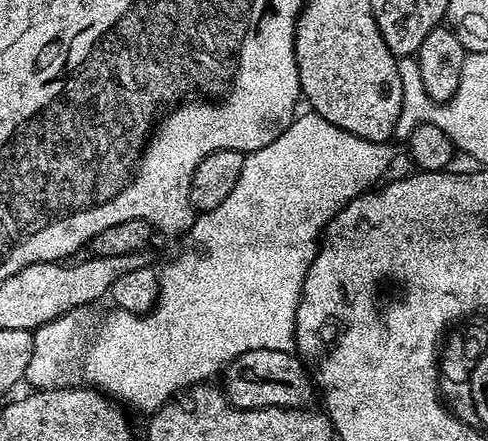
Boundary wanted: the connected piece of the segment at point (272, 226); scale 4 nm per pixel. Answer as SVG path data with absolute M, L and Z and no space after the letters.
M311 111L301 112L293 117L292 122L274 139L274 143L266 143L266 147L256 149L253 153L245 156L242 163L242 173L238 175L238 181L218 203L208 213L201 213L192 222L188 228L186 236L183 238L184 250L169 263L163 270L158 273L160 282L160 294L156 296L156 303L152 307L151 313L131 313L121 309L109 308L109 313L97 323L92 317L83 317L85 314L80 311L64 313L58 319L50 323L41 325L34 333L34 355L30 355L30 363L24 372L24 381L27 382L33 390L37 389L63 389L71 386L81 377L85 386L99 390L107 394L113 401L129 410L137 409L143 415L151 415L163 405L168 404L173 395L181 391L187 391L193 385L208 383L213 380L212 376L219 374L228 362L234 360L238 355L246 351L255 349L269 349L270 351L293 352L296 348L296 312L298 303L302 295L302 287L306 279L306 271L310 263L314 263L316 250L322 240L322 234L333 219L338 215L340 209L345 209L347 205L359 197L361 193L367 193L373 188L372 185L388 169L388 164L392 161L392 145L382 141L367 141L358 135L350 135L350 131L342 131L342 127L334 127L334 123L326 123L317 113Z

